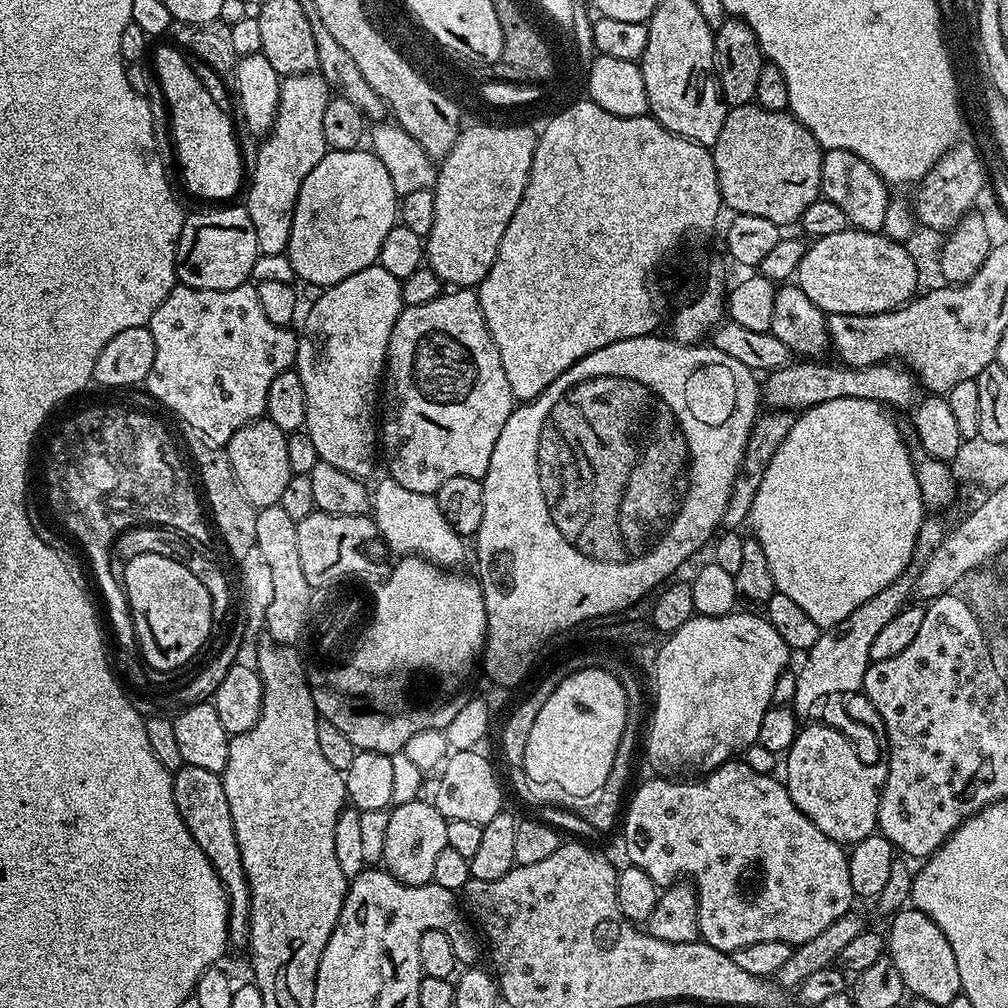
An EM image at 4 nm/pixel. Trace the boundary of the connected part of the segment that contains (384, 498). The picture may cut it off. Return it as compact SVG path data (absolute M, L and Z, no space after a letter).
M389 476L382 478L370 496L370 515L376 522L379 539L388 543L390 551L400 552L396 554L401 557L419 556L449 570L460 566L456 564L464 560L465 537L459 536L450 522L446 522L446 514L442 514L435 495L415 493Z

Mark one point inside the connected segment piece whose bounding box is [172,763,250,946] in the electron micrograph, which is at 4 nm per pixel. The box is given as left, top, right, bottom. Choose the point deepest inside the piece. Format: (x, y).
(200, 796)

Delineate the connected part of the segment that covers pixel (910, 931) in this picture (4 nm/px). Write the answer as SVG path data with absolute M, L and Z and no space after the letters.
M914 906L895 913L891 920L892 925L886 928L886 952L894 966L898 966L905 989L917 1000L938 1002L942 1006L954 1002L954 998L961 995L960 975L958 958L954 958L954 950L950 950L946 934L938 930L925 912L918 911Z

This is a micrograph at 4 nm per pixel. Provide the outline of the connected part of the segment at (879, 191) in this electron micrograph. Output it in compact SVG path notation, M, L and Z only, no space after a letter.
M830 148L824 152L821 197L840 207L851 227L858 228L861 232L880 232L886 222L886 210L890 203L888 192L890 192L889 185L877 174L874 166L858 158L858 154L837 148Z

